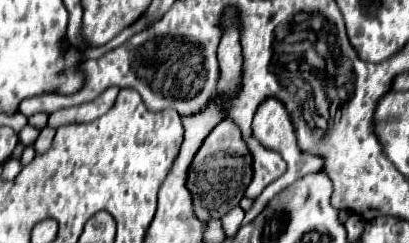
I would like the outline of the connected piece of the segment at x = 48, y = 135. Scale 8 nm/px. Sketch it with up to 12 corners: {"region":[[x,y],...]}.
{"region":[[49,126],[41,130],[37,144],[33,144],[37,154],[49,148],[55,130]]}

